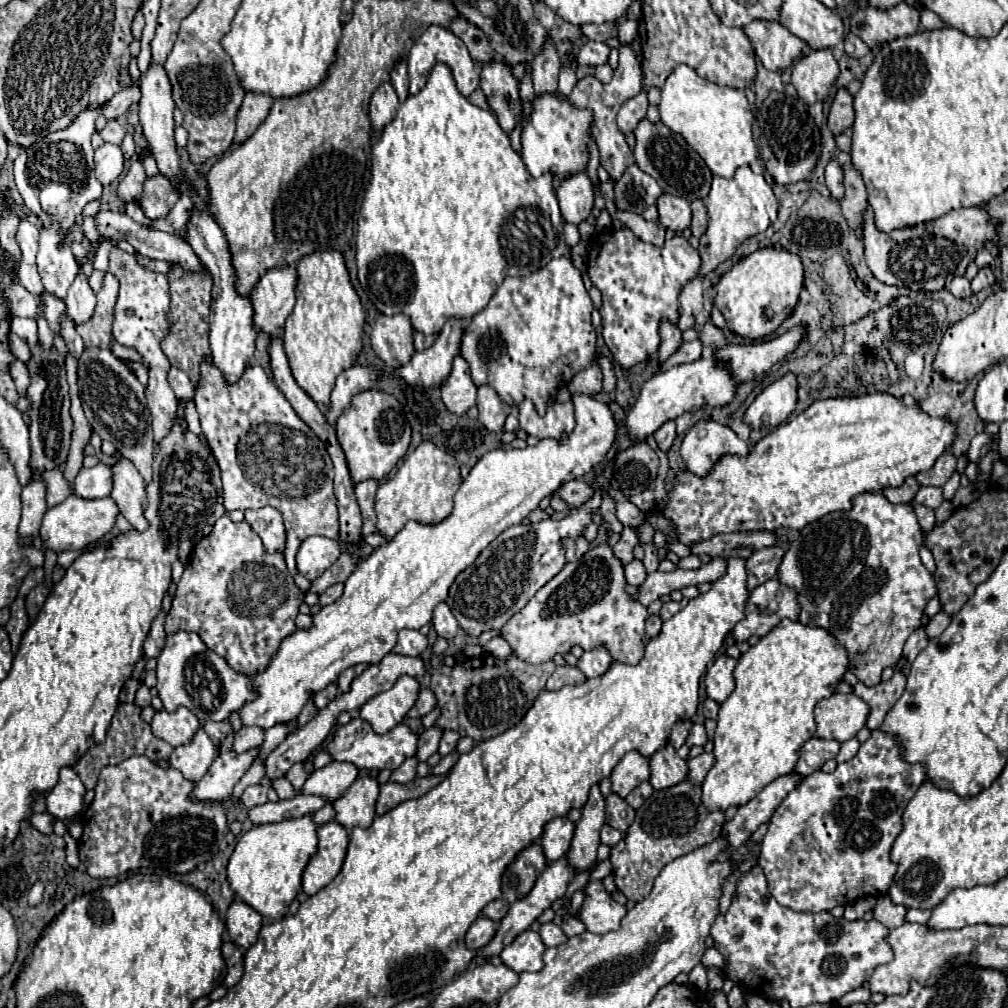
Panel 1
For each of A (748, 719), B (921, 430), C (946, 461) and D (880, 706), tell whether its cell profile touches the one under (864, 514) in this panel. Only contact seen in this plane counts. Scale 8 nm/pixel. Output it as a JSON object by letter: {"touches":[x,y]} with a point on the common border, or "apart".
{"A":{"touches":[832,635]},"B":{"touches":[839,511]},"C":"apart","D":{"touches":[869,685]}}

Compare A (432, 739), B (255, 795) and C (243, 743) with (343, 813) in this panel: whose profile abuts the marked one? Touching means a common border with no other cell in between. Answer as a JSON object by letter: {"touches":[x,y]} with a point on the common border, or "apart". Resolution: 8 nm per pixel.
{"A":"apart","B":"apart","C":"apart"}

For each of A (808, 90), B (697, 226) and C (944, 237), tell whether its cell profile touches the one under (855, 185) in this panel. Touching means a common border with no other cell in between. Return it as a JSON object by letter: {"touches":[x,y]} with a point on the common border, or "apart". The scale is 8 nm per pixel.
{"A":"apart","B":"apart","C":{"touches":[861,216]}}

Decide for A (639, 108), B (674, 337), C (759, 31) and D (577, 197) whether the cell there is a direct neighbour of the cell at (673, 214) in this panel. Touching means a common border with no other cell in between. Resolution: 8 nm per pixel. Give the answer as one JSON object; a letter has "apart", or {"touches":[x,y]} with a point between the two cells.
{"A":"apart","B":"apart","C":"apart","D":"apart"}

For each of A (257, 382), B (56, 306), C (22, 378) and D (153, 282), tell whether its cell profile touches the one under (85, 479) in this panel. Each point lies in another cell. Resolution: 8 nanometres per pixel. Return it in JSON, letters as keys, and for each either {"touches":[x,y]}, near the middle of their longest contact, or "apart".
{"A":"apart","B":"apart","C":"apart","D":"apart"}

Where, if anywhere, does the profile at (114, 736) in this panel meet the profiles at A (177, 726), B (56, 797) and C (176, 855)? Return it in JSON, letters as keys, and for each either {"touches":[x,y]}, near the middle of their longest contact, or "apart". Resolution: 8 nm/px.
{"A":{"touches":[159,737]},"B":{"touches":[79,776]},"C":{"touches":[137,755]}}

